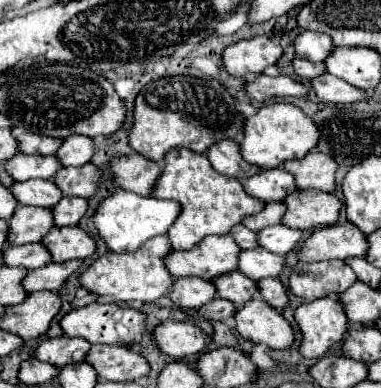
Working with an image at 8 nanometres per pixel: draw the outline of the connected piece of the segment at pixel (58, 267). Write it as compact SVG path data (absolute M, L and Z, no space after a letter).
M67 260L67 262L59 262L59 264L53 262L49 266L31 270L23 278L23 288L27 288L27 292L37 292L37 290L57 292L67 280L67 276L75 272L79 266L81 266L81 260Z

